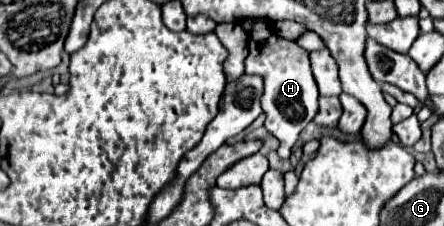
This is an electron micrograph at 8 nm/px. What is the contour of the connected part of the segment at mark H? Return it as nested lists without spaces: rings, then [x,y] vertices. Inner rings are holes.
[[[255,23],[249,35],[249,57],[245,59],[245,73],[259,75],[265,81],[265,93],[261,97],[263,111],[267,115],[265,129],[275,135],[281,145],[277,149],[279,157],[287,159],[291,155],[291,147],[299,139],[299,133],[313,121],[317,113],[317,83],[309,65],[309,51],[299,47],[295,41],[279,37],[271,25]]]

